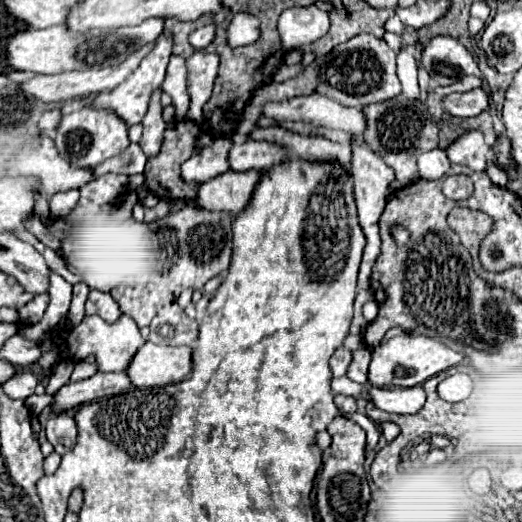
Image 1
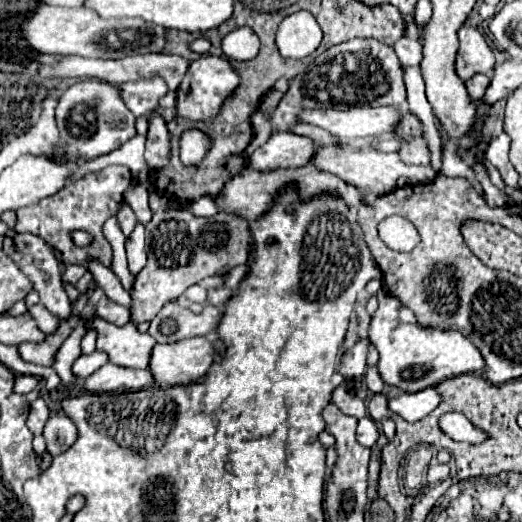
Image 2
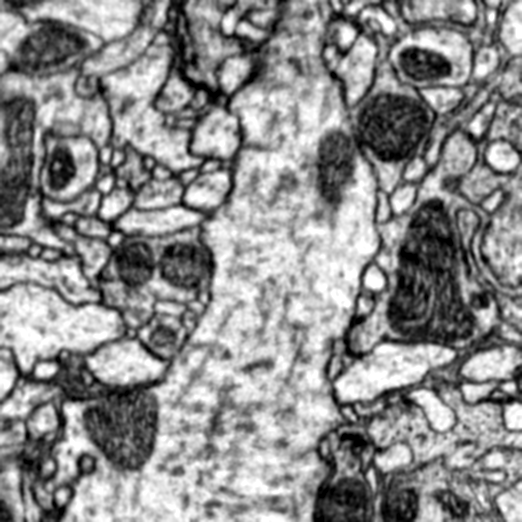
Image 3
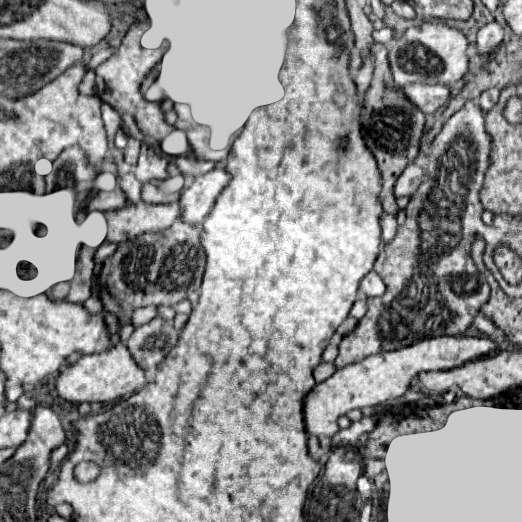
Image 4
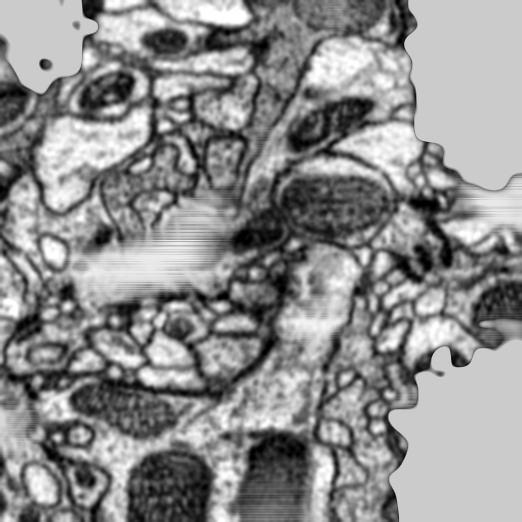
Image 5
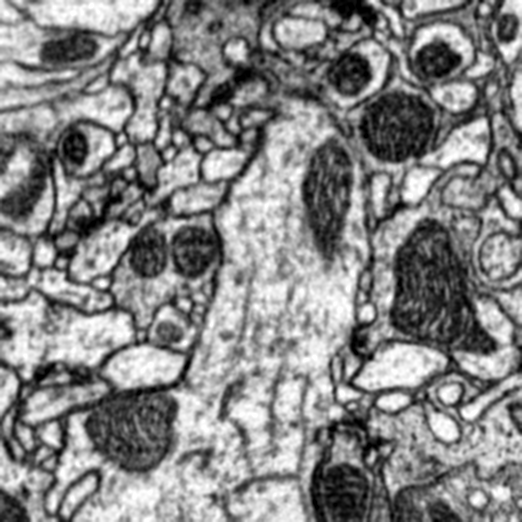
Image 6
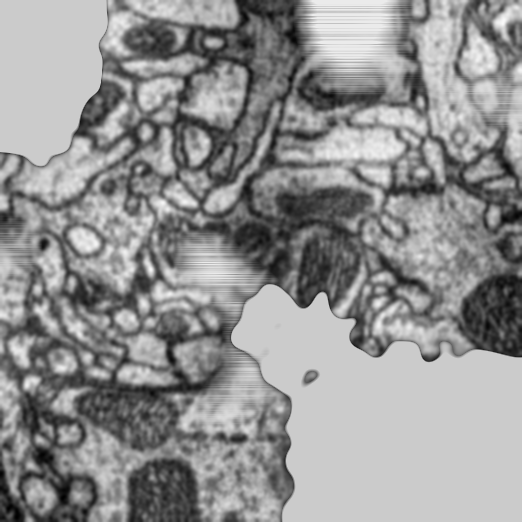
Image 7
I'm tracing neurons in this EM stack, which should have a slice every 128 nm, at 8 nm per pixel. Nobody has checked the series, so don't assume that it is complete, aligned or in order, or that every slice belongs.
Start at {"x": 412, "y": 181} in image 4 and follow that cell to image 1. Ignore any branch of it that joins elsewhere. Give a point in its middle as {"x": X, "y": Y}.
{"x": 470, "y": 151}

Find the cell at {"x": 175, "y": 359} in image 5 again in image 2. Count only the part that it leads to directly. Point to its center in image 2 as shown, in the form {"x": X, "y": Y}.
{"x": 125, "y": 345}

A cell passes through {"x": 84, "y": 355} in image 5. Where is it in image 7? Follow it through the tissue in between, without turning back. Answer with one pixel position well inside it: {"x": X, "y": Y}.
{"x": 63, "y": 362}

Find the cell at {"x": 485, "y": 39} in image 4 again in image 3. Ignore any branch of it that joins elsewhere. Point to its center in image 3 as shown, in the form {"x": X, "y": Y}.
{"x": 487, "y": 60}

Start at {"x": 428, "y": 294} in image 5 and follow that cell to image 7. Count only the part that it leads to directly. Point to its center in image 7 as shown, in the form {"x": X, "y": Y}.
{"x": 420, "y": 301}

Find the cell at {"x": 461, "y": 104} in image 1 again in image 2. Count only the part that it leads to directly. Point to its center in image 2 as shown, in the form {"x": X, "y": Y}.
{"x": 508, "y": 77}

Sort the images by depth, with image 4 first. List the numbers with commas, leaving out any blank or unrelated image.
4, 3, 6, 1, 2, 7, 5

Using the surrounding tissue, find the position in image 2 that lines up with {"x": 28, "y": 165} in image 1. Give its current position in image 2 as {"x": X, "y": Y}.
{"x": 25, "y": 152}

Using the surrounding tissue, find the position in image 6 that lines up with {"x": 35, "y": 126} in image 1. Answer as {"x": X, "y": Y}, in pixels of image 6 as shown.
{"x": 36, "y": 115}

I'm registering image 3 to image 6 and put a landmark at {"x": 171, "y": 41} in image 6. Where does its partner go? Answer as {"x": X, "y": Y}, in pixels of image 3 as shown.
{"x": 179, "y": 54}

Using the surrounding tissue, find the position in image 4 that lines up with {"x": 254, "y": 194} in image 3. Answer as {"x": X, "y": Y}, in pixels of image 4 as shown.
{"x": 261, "y": 188}

